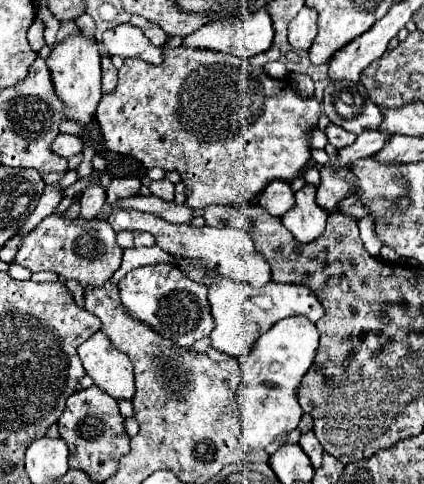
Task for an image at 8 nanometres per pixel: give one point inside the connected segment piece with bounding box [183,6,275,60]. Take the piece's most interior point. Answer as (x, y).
(244, 35)

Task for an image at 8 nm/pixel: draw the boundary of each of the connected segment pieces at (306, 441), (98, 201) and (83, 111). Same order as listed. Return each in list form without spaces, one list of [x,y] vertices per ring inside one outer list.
[[[309,430],[305,434],[301,434],[301,440],[299,440],[301,448],[305,450],[305,454],[311,458],[311,464],[317,468],[321,466],[321,454],[323,454],[323,448],[319,444],[319,440],[315,438],[315,434]]]
[[[93,184],[89,186],[83,194],[81,194],[81,212],[79,212],[79,218],[97,218],[97,214],[101,212],[105,204],[105,190],[103,186],[99,184]]]
[[[83,32],[71,34],[63,42],[55,44],[51,48],[51,54],[45,62],[51,70],[51,78],[53,78],[57,96],[67,106],[67,112],[65,112],[67,118],[87,124],[93,118],[97,102],[103,96],[103,92],[101,92],[101,64],[99,64],[99,50],[97,50],[95,38],[89,38]]]

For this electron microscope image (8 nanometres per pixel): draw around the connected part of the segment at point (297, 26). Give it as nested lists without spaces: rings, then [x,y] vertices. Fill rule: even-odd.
[[[301,8],[289,28],[289,44],[299,50],[309,50],[317,36],[317,12],[311,8]]]

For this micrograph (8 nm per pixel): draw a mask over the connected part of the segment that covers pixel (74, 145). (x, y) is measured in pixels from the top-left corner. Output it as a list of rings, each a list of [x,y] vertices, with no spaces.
[[[59,134],[53,142],[53,152],[63,156],[63,158],[69,158],[73,154],[79,154],[83,150],[83,140],[81,136],[71,136],[71,134]]]

